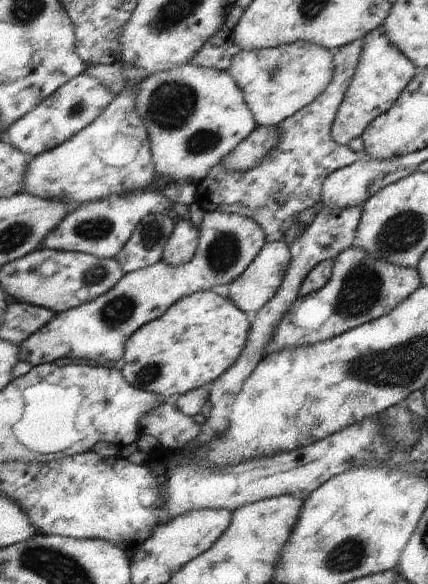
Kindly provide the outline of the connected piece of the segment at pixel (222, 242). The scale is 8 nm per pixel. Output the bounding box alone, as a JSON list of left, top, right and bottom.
[19,210,266,366]

